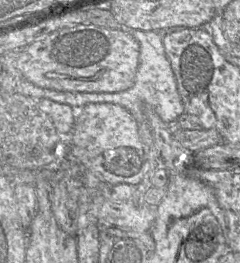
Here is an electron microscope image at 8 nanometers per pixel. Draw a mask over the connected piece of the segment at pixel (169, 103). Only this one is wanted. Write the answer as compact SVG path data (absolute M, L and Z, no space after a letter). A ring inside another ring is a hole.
M127 30L137 40L140 46L139 65L137 68L135 82L132 87L125 91L115 93L95 93L95 92L70 92L45 89L34 85L26 79L22 79L16 86L16 92L36 100L50 99L52 101L68 104L73 108L82 108L88 103L114 103L124 107L135 118L138 123L138 131L145 153L148 151L148 159L160 157L156 148L153 134L147 123L144 114L144 105L150 105L159 115L163 122L169 123L176 120L185 112L184 104L180 98L174 72L167 58L162 37L157 31Z

